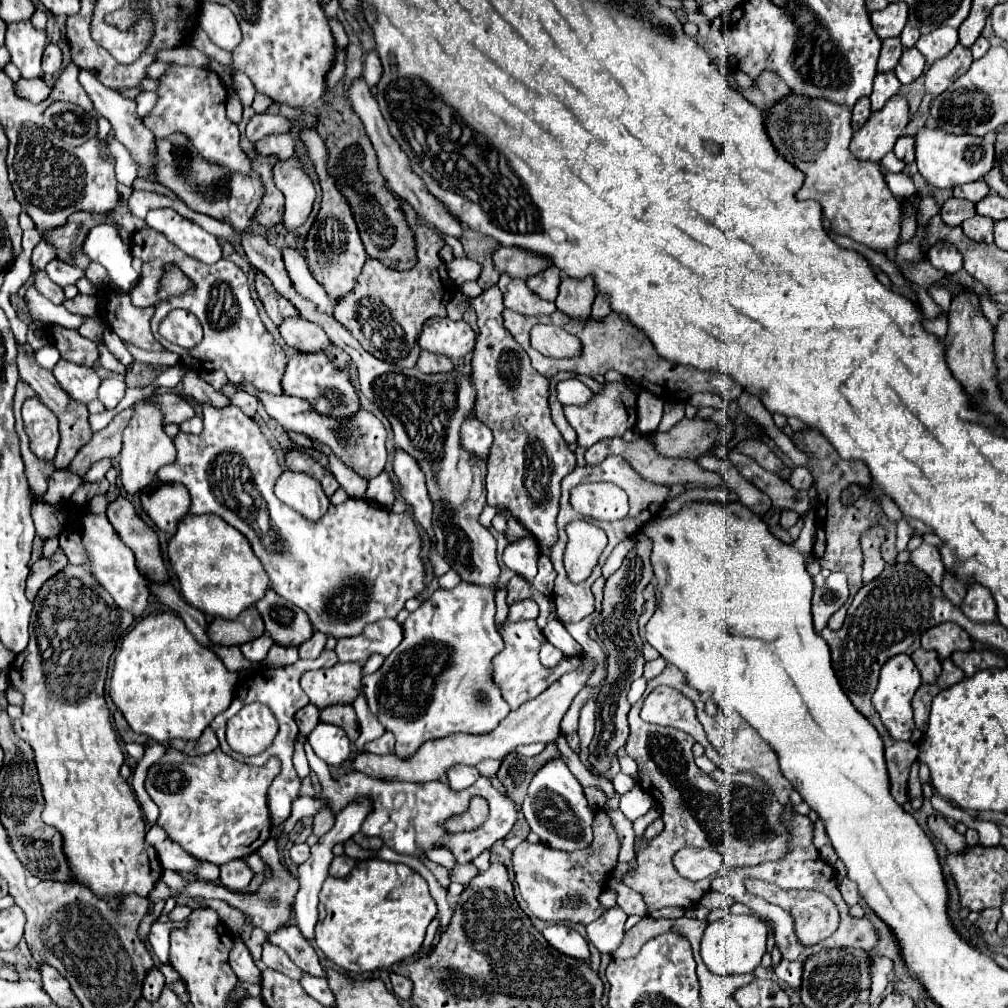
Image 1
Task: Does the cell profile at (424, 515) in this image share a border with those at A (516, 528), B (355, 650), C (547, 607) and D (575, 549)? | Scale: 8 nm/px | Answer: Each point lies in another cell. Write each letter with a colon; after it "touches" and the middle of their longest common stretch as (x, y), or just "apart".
A: apart
B: apart
C: apart
D: apart

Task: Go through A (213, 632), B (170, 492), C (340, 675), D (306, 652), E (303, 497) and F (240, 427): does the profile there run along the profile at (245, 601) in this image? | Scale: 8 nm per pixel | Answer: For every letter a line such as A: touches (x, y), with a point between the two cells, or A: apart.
A: touches (232, 618)
B: touches (177, 524)
C: apart
D: apart
E: apart
F: touches (240, 533)

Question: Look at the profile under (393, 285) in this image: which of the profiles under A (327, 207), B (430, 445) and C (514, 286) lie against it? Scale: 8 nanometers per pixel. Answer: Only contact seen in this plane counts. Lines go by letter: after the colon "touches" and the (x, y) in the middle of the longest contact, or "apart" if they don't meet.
A: touches (354, 282)
B: touches (365, 349)
C: apart

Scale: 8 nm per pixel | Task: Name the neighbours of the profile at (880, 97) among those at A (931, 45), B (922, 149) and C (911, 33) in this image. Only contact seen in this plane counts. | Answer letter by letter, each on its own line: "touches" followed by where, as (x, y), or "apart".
A: apart
B: apart
C: apart

